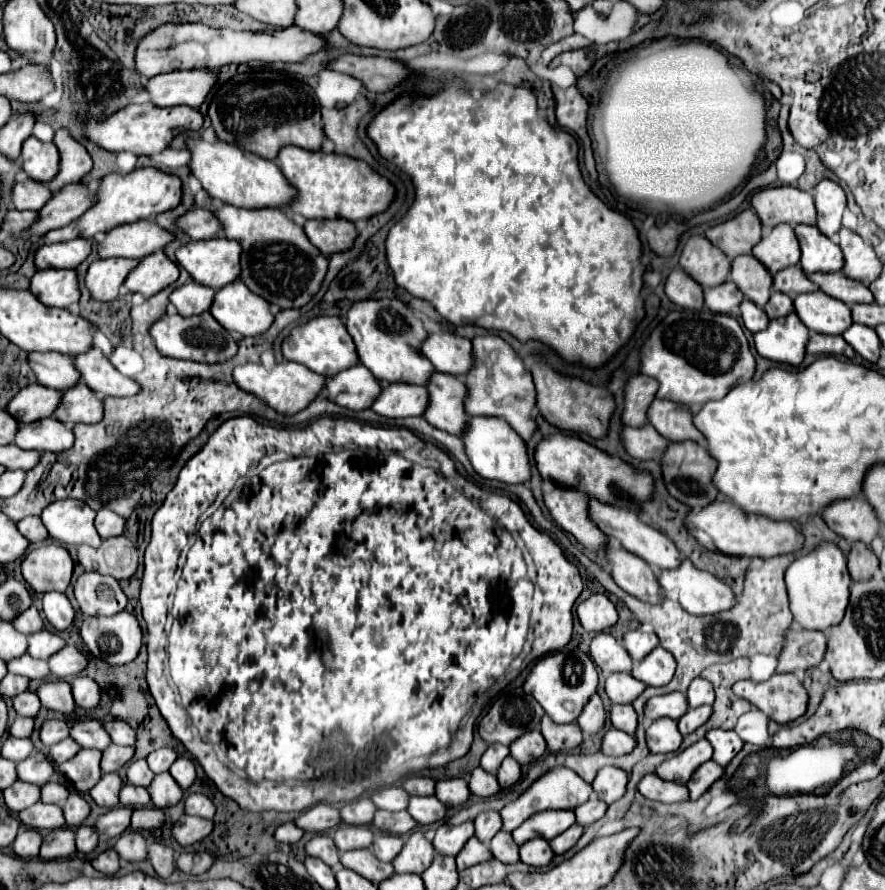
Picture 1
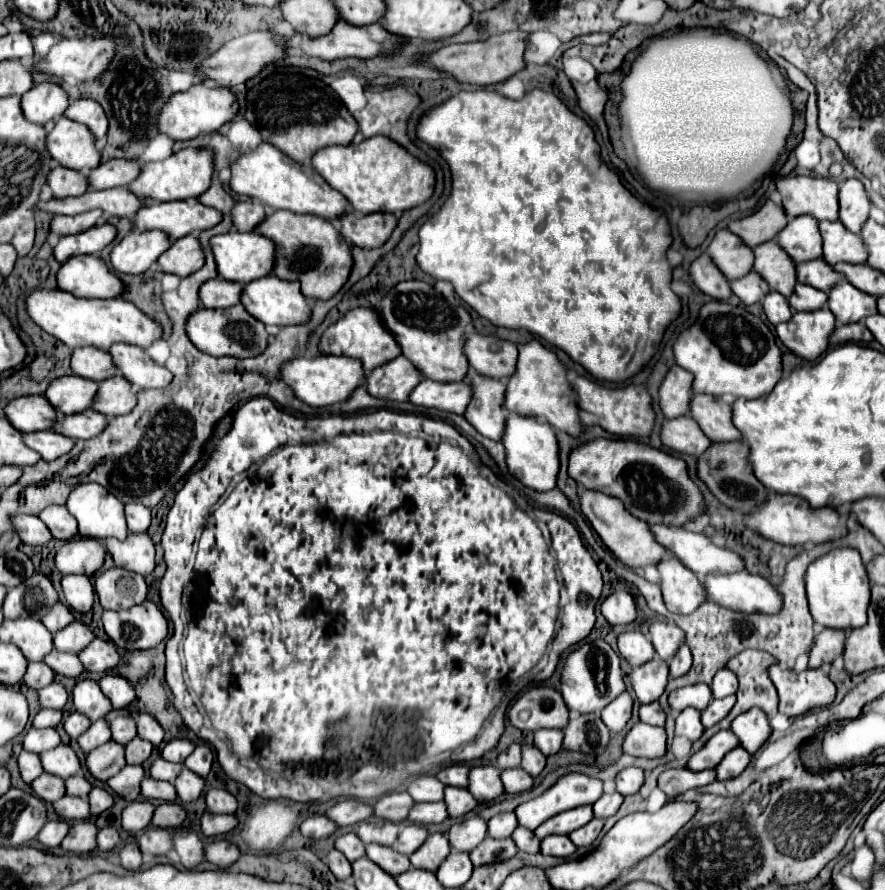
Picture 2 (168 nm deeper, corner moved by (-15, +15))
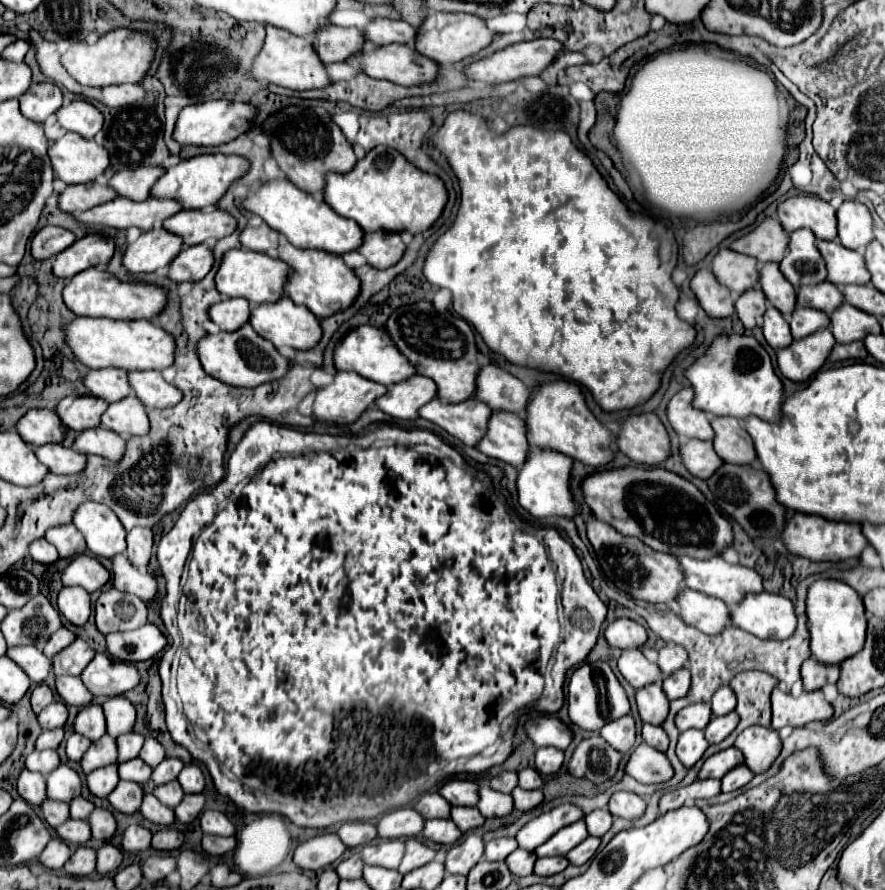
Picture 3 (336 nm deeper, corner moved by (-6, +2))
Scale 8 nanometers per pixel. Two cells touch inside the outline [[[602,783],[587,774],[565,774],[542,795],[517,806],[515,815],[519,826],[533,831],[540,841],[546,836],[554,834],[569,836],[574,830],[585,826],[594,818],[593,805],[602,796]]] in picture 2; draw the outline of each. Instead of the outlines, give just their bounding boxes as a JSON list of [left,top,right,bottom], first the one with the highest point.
[[515,774,602,831],[533,805,593,841]]

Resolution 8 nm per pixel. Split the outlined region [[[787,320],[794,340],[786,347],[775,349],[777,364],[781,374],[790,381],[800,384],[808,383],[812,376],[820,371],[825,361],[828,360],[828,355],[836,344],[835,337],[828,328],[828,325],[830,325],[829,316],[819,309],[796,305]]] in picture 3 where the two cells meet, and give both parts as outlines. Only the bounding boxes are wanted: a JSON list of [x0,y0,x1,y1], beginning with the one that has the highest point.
[[788,305,830,339],[775,327,835,383]]

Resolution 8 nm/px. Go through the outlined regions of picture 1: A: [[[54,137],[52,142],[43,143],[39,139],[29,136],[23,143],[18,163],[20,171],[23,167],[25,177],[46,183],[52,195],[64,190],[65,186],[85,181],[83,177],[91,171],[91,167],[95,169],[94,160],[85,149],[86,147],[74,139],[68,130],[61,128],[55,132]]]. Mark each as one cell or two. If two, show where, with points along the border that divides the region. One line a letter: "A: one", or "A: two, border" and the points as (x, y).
A: two, border (52, 141), (57, 149), (59, 159), (57, 172), (46, 183)

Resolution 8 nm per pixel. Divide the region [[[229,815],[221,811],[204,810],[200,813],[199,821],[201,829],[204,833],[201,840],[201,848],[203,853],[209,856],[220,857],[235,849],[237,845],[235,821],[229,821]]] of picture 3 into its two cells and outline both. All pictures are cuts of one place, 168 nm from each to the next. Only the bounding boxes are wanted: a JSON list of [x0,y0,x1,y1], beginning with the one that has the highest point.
[[199,810,236,837],[201,834,237,857]]

